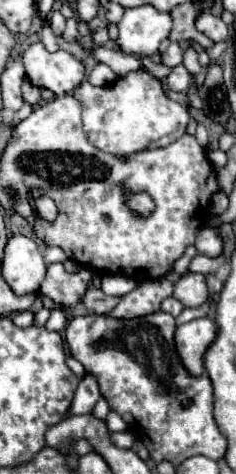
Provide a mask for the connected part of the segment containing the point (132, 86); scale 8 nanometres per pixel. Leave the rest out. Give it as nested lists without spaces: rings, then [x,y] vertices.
[[[145,69],[131,71],[109,87],[95,87],[83,81],[73,95],[79,97],[83,105],[83,131],[89,143],[113,155],[129,155],[155,145],[167,147],[185,133],[189,121],[189,111],[181,103],[169,99],[161,81]]]

